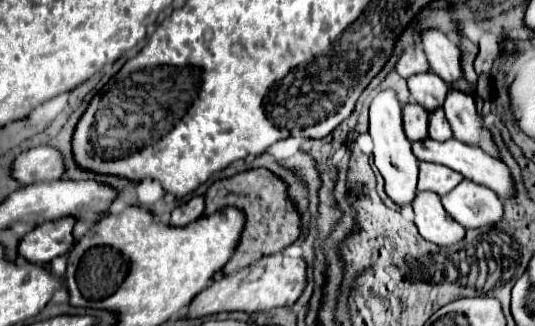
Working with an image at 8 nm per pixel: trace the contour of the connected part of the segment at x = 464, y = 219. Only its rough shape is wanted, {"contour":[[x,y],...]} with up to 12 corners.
{"contour":[[463,180],[441,202],[467,230],[497,224],[501,198]]}

